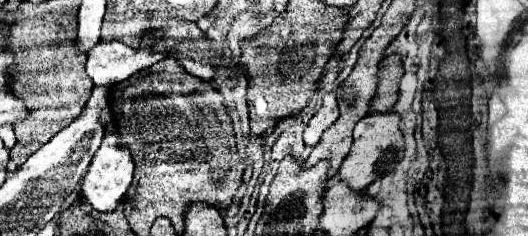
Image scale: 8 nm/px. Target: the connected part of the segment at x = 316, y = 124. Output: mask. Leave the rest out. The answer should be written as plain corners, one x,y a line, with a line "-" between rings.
327,93
323,97
323,105
321,109
311,117
305,133
303,133
303,139
305,139
305,145
307,147
315,147
323,135
323,131
327,127
331,127
339,117
339,107
337,107
337,99
333,93

